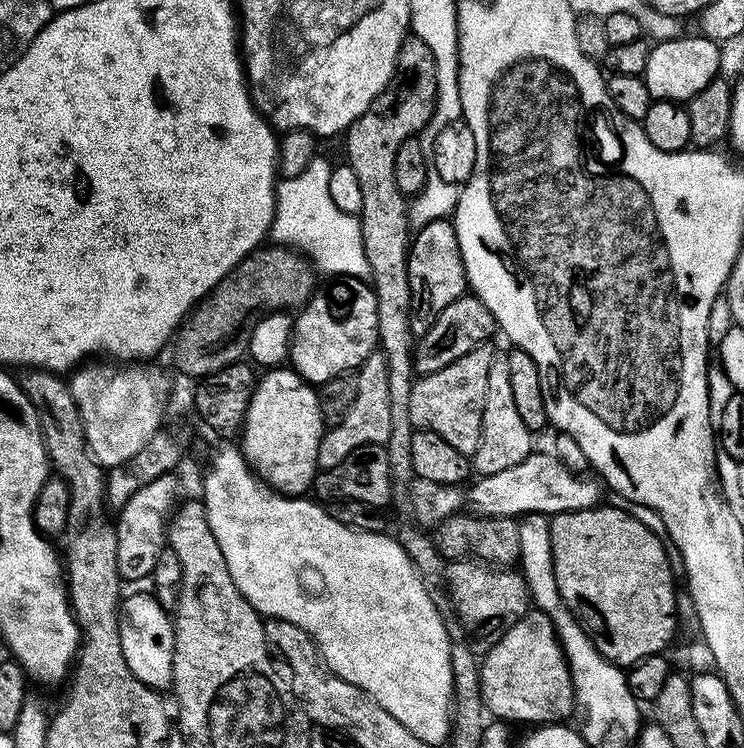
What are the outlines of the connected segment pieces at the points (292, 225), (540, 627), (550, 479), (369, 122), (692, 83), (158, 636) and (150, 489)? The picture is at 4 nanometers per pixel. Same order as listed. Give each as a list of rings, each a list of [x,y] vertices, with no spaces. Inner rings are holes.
[[[317,158],[298,174],[298,178],[280,180],[276,185],[276,213],[272,219],[270,236],[277,245],[287,246],[305,256],[321,273],[336,276],[369,275],[360,221],[350,214],[342,214],[330,199],[330,174],[333,165]]]
[[[530,610],[521,620],[514,622],[514,626],[510,626],[510,630],[506,630],[506,634],[502,634],[502,638],[489,652],[483,653],[480,660],[480,693],[484,699],[484,707],[500,722],[513,722],[512,720],[517,720],[520,724],[528,724],[527,726],[543,726],[567,721],[569,719],[567,716],[571,717],[573,715],[576,707],[576,695],[574,694],[574,686],[572,685],[572,675],[568,669],[568,659],[565,658],[560,640],[556,637],[556,627],[554,627],[545,612]]]
[[[533,452],[516,466],[510,466],[501,473],[479,477],[476,484],[467,489],[466,498],[469,509],[479,516],[518,518],[531,512],[553,516],[597,507],[601,503],[603,483],[597,477],[586,476],[564,465],[553,453]]]
[[[409,35],[400,47],[391,82],[384,87],[382,94],[378,94],[378,98],[374,98],[374,102],[370,102],[366,114],[359,116],[348,127],[343,137],[344,148],[348,151],[346,163],[354,170],[354,175],[360,178],[362,210],[359,219],[368,216],[372,224],[384,224],[384,216],[388,216],[388,208],[392,208],[392,204],[396,204],[396,208],[406,206],[406,196],[399,192],[394,182],[395,154],[402,142],[422,133],[427,124],[433,123],[437,90],[438,78],[430,46],[426,46],[422,38]],[[380,204],[388,204],[388,208],[380,208]]]
[[[681,34],[675,40],[653,43],[650,47],[650,58],[646,58],[646,70],[643,74],[646,90],[650,90],[653,100],[692,100],[694,94],[698,94],[698,90],[706,90],[706,86],[710,86],[710,82],[721,75],[720,48],[721,45],[717,41],[701,34]]]
[[[140,592],[137,596],[123,597],[120,605],[120,637],[126,666],[134,678],[151,688],[167,689],[172,682],[174,666],[174,620],[164,605],[159,604],[155,595],[148,593],[147,596]]]
[[[169,474],[154,478],[154,482],[142,486],[115,517],[116,537],[118,538],[118,570],[125,581],[145,580],[151,577],[158,562],[158,554],[166,551],[166,533],[172,513],[181,503],[179,475]]]

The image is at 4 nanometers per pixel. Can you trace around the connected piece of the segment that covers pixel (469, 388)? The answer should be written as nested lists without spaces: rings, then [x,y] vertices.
[[[491,343],[479,344],[477,348],[470,350],[470,354],[458,358],[458,362],[450,362],[450,366],[429,376],[421,376],[413,383],[410,390],[410,422],[416,430],[430,430],[446,438],[446,442],[450,442],[454,450],[462,450],[462,454],[469,457],[476,453],[482,438],[482,410],[484,409],[488,371],[494,359],[492,347]]]

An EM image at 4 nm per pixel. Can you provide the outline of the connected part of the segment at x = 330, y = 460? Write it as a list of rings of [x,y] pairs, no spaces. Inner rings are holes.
[[[377,350],[366,358],[354,376],[356,397],[354,406],[350,406],[350,414],[342,418],[342,422],[331,425],[320,439],[318,465],[320,468],[338,466],[346,454],[354,454],[358,446],[367,444],[387,445],[390,438],[390,395],[387,386],[387,362],[384,353]]]

